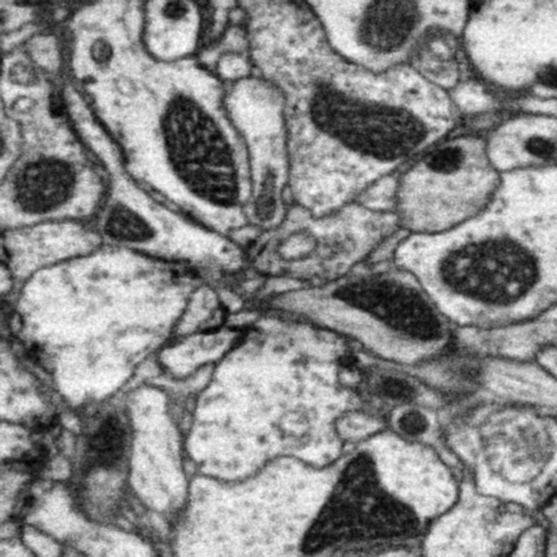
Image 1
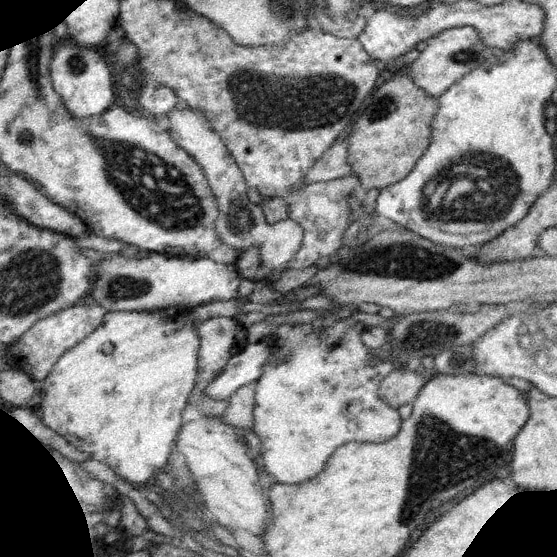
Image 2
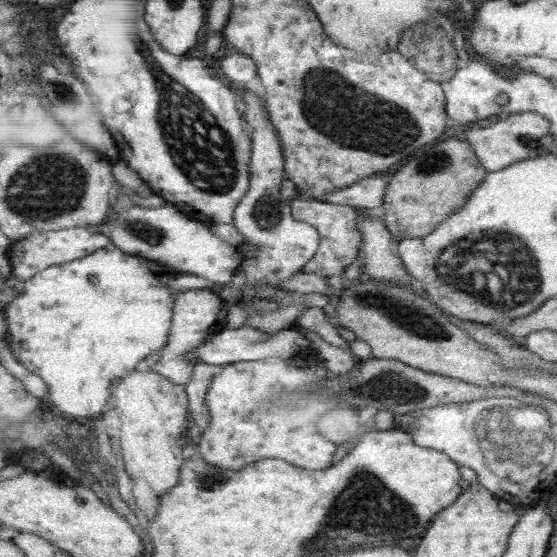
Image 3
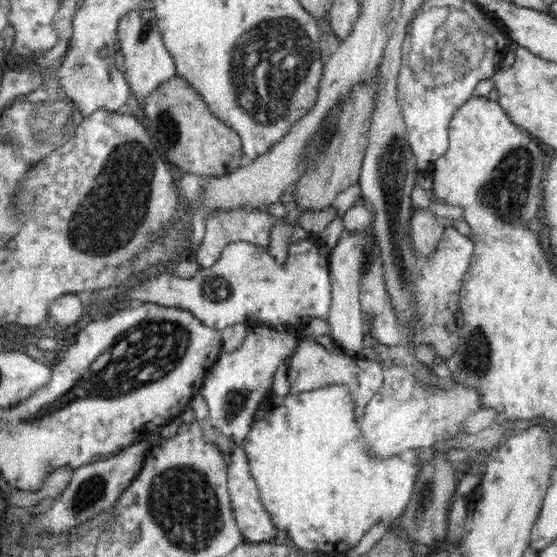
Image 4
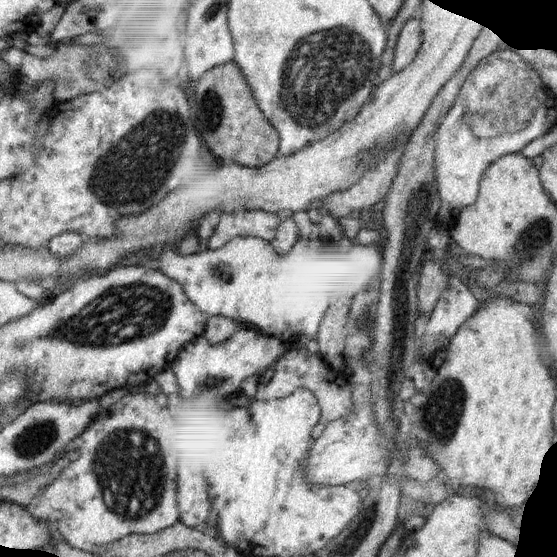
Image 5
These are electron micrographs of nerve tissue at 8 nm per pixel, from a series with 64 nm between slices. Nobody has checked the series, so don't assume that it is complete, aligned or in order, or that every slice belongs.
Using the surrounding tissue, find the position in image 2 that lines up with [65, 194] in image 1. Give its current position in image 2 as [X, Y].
[49, 283]

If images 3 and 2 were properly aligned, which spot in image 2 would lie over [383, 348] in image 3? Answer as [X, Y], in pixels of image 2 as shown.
[402, 303]

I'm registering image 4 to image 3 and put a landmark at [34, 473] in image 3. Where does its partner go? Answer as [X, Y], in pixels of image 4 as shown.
[468, 527]

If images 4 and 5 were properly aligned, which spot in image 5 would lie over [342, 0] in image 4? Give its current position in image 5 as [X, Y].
[415, 28]

